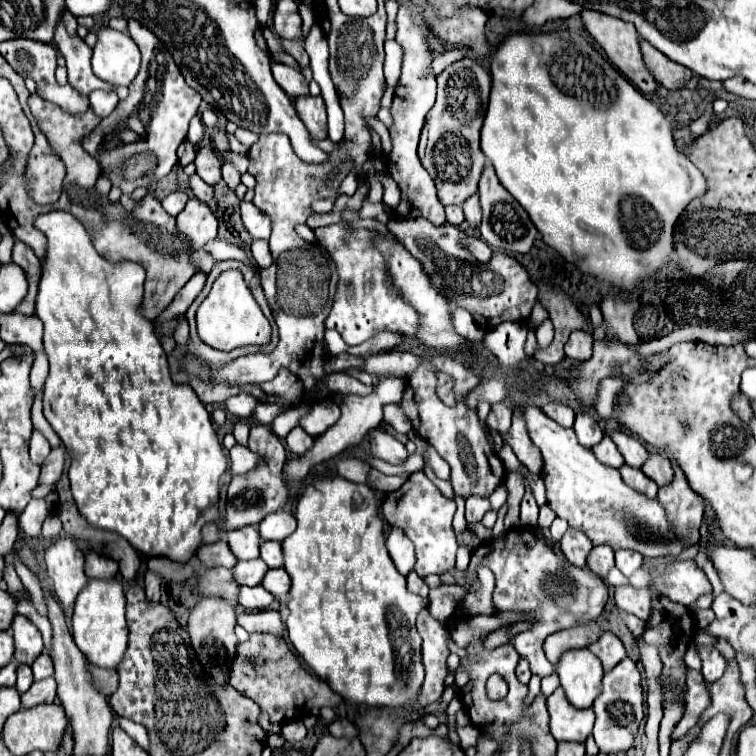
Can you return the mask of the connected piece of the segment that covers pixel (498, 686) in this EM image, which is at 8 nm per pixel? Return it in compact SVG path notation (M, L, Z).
M492 675L486 683L486 691L492 699L504 699L508 695L508 683L500 675Z

